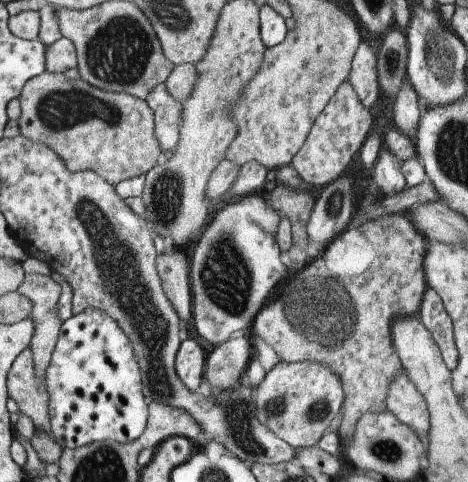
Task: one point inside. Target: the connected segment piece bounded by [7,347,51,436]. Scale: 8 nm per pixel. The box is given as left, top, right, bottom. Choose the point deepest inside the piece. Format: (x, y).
(31, 396)

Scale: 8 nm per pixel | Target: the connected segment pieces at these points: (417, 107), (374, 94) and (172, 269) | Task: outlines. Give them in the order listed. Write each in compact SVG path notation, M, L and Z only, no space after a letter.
M408 82L398 90L393 104L393 118L397 129L409 139L414 141L421 119L422 108L417 94Z
M364 41L359 44L352 57L347 81L369 110L378 100L381 90L377 79L377 54Z
M180 249L165 250L163 255L157 255L157 269L165 295L177 312L184 326L192 318L192 293L189 279L188 260Z

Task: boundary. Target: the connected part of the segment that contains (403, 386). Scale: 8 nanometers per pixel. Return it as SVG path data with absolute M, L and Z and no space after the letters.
M401 368L401 373L389 386L386 399L387 410L400 422L411 426L424 444L428 442L430 419L429 408L425 398L406 376Z

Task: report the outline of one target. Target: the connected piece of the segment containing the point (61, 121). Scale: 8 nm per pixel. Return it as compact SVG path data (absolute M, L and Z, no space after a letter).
M45 70L28 80L19 96L20 135L48 145L71 173L94 171L112 186L144 176L157 165L162 151L153 131L153 110L145 99L106 92L78 77L71 80Z

